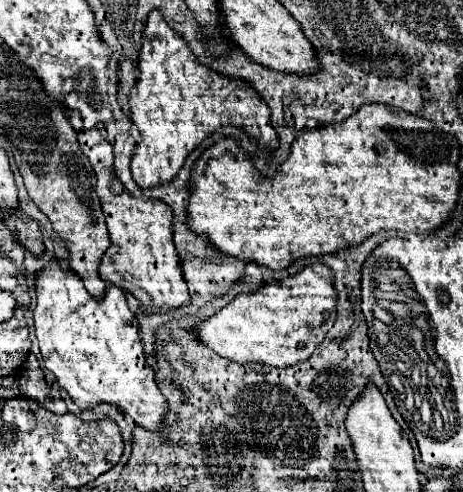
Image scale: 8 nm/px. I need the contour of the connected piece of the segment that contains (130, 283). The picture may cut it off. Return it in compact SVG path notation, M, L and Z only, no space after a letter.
M67 111L69 123L77 129L77 141L81 151L93 165L97 175L97 197L105 209L107 227L111 235L111 247L105 251L99 267L99 277L105 283L113 283L129 291L133 297L141 299L147 311L167 311L171 307L187 305L189 291L183 281L183 273L179 267L179 257L175 245L171 241L171 209L161 199L139 199L129 191L115 193L111 189L111 181L115 177L113 169L113 145L105 139L105 131L99 127L83 129L83 119L79 111Z

